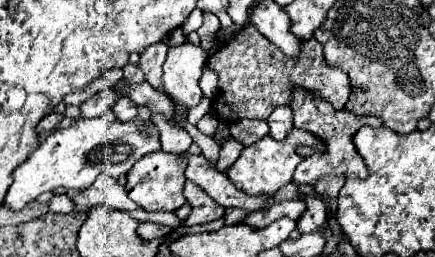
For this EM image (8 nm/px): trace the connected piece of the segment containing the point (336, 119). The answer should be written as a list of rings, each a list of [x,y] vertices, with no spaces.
[[[294,89],[290,107],[294,111],[294,127],[310,131],[314,137],[322,139],[322,143],[324,143],[324,151],[318,151],[318,149],[310,151],[310,149],[304,149],[304,147],[298,149],[304,155],[304,159],[302,159],[302,163],[294,171],[294,181],[296,183],[314,185],[320,179],[320,175],[326,175],[326,173],[334,173],[334,175],[352,173],[352,175],[358,175],[362,179],[368,177],[368,169],[364,165],[364,159],[360,157],[360,153],[356,151],[356,147],[352,143],[352,135],[366,124],[374,128],[382,127],[383,123],[378,117],[366,117],[366,115],[358,117],[358,115],[348,113],[346,109],[336,111],[330,103],[312,97],[304,89]]]

